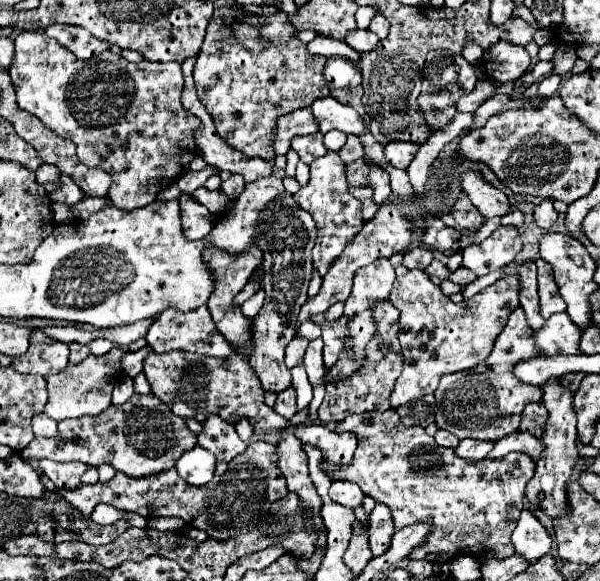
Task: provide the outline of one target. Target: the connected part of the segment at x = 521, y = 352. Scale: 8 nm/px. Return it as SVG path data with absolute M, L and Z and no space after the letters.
M513 310L507 326L493 346L493 352L485 364L479 364L471 370L471 378L459 374L447 374L441 378L439 388L435 390L435 424L443 430L449 430L457 438L477 440L501 440L507 434L517 432L525 404L542 400L543 390L539 386L519 383L511 372L513 364L539 354L579 354L579 338L579 326L569 320L565 312L553 314L537 334L531 334L527 326L523 328L523 310Z

